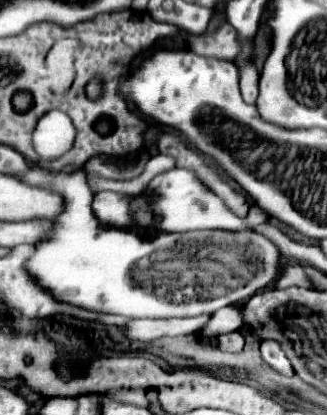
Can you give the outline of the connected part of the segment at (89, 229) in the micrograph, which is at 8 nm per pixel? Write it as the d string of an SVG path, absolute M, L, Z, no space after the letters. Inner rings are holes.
M34 165L34 167L30 167L30 171L26 171L26 173L22 173L22 175L16 175L16 179L22 179L24 183L30 183L30 185L38 185L38 187L46 187L46 189L58 189L58 193L62 193L62 197L66 199L66 209L64 209L64 213L58 217L58 219L54 219L52 223L54 223L54 233L52 233L52 237L48 239L48 241L42 241L42 243L38 243L36 245L36 251L32 253L32 257L30 257L30 261L28 261L28 269L30 269L30 273L36 277L36 281L42 285L42 287L46 287L46 289L50 289L50 293L54 293L54 297L58 299L58 301L66 301L66 303L72 303L72 305L80 305L80 307L84 307L84 309L90 309L90 311L100 311L100 313L118 313L118 315L126 315L126 317L134 317L134 319L168 319L168 317L196 317L196 315L202 315L202 313L214 313L214 311L218 311L218 309L222 309L222 307L226 307L226 305L232 305L232 303L242 303L242 301L248 301L256 291L260 291L260 289L264 289L264 287L268 287L268 285L272 285L274 281L276 281L276 277L278 277L278 261L280 261L280 249L268 239L268 237L264 237L262 233L256 233L256 231L248 231L248 233L238 233L238 231L218 231L218 233L214 233L214 231L188 231L188 233L158 233L158 235L154 235L154 237L140 237L138 233L134 233L134 231L126 231L126 229L118 229L118 227L108 227L106 223L102 223L102 221L98 221L98 217L94 215L94 211L92 211L92 191L88 189L88 185L86 185L86 177L84 177L84 171L74 171L74 173L70 173L70 175L66 175L66 173L60 173L60 171L50 171L50 169L46 169L46 167L42 167L42 165ZM192 241L214 241L214 245L250 245L250 249L254 249L254 253L258 253L258 257L262 257L262 273L258 273L258 277L254 277L254 281L250 281L250 285L242 285L242 289L234 289L234 293L226 293L226 297L214 297L214 301L190 301L190 305L170 305L170 301L166 301L166 291L160 291L158 289L158 273L156 271L152 271L152 265L150 265L150 271L146 269L146 271L142 271L142 269L136 269L134 271L134 281L130 281L130 265L134 265L134 261L142 261L142 257L150 257L150 253L158 253L158 249L174 249L174 245L192 245Z

